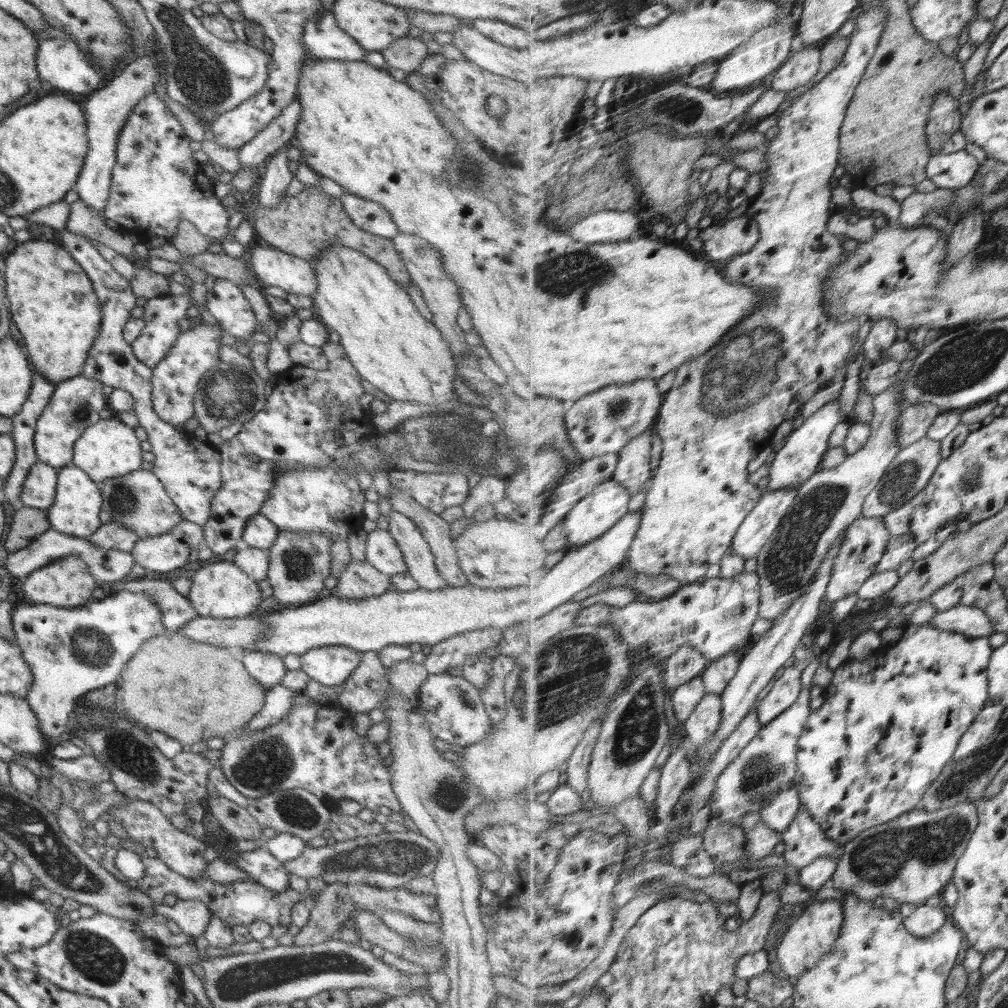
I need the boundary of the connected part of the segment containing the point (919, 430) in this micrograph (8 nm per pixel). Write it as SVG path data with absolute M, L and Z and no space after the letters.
M930 403L904 407L899 418L899 445L906 448L928 437L936 419L945 412L944 408Z

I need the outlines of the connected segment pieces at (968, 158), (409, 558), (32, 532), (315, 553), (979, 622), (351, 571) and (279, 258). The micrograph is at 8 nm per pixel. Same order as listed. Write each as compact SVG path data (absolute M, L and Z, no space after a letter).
M966 150L933 156L928 165L928 179L940 188L960 189L974 181L982 163Z
M392 509L387 516L387 530L402 551L409 573L416 580L418 589L426 591L444 590L447 582L440 576L435 558L418 527L405 514Z
M23 506L12 514L10 532L5 547L9 553L20 550L51 528L46 512L39 508Z
M279 531L274 544L268 549L269 567L267 579L274 592L274 600L282 608L299 607L319 600L320 592L324 590L324 579L331 575L331 540L324 533L305 533L292 531Z
M966 605L938 612L927 624L946 631L964 632L974 637L991 638L998 633L986 611Z
M352 559L342 574L338 584L331 590L332 595L340 599L362 599L377 596L391 589L390 577L378 572L368 561Z
M256 242L246 249L247 265L263 287L278 286L286 293L312 297L317 289L313 265L306 260L281 252L276 248L262 248Z

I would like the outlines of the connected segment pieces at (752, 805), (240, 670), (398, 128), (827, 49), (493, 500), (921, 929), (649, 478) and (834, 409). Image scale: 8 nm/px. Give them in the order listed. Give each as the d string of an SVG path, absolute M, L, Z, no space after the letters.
M812 685L806 687L796 704L764 727L751 744L742 751L741 756L737 756L737 759L718 777L714 792L711 794L710 816L740 825L746 814L762 813L764 807L785 788L789 788L793 783L796 785L800 740L814 711L810 707L811 687Z
M175 630L142 644L118 678L127 718L174 738L185 748L242 730L262 710L268 690L252 679L233 651L192 642Z
M306 58L301 66L295 98L299 100L302 112L300 112L298 124L296 124L293 142L303 152L302 162L307 164L317 175L336 182L344 188L345 193L380 203L389 212L400 233L418 235L421 239L427 240L426 244L432 244L432 248L438 250L440 260L442 260L440 264L444 265L448 276L459 288L463 306L466 306L465 308L472 317L473 328L479 334L483 342L482 345L486 346L492 360L501 368L504 374L503 380L508 382L507 390L513 392L518 398L532 401L542 398L556 399L572 404L592 395L592 392L598 392L613 384L632 384L637 380L652 378L660 380L666 374L670 374L672 370L678 370L683 364L708 354L747 316L757 310L763 300L763 294L758 289L732 282L725 272L714 268L709 259L707 261L698 260L692 252L678 248L671 242L664 244L664 242L652 240L652 238L632 238L618 243L588 244L580 242L571 234L556 232L556 230L544 226L543 220L538 224L532 222L520 225L514 221L512 216L508 216L507 208L503 205L496 206L497 203L482 195L448 183L444 170L448 168L447 164L454 160L454 154L461 148L461 145L454 140L453 134L450 134L440 119L436 117L428 99L405 82L394 79L387 69L376 68L366 61L316 61Z
M834 35L834 37L832 37L821 50L823 52L823 61L820 72L808 84L799 86L797 90L790 91L788 100L800 97L806 94L809 90L812 90L817 84L820 84L822 80L842 64L849 48L850 41L848 36Z
M484 474L476 479L475 488L472 488L467 496L468 502L461 507L466 516L472 516L481 510L486 504L495 505L505 498L506 480L494 474Z
M942 904L924 905L917 906L917 909L905 919L905 925L914 936L925 937L942 930L949 920L951 919L942 909Z
M652 430L634 439L617 456L615 479L629 488L632 496L652 484L657 471L652 471Z
M834 400L832 404L826 404L804 424L796 429L786 441L786 444L777 453L773 464L770 466L771 488L770 491L783 491L792 487L802 488L818 471L823 464L824 457L831 450L830 439L836 427L847 420L842 410L842 402Z

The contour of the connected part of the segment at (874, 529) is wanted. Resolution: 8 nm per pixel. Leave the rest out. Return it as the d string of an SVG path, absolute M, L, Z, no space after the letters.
M864 514L847 530L847 542L843 544L843 552L836 559L835 572L832 575L831 587L828 588L828 602L838 600L851 594L857 594L867 580L877 573L878 565L888 550L892 540L891 530L885 517L868 518Z

